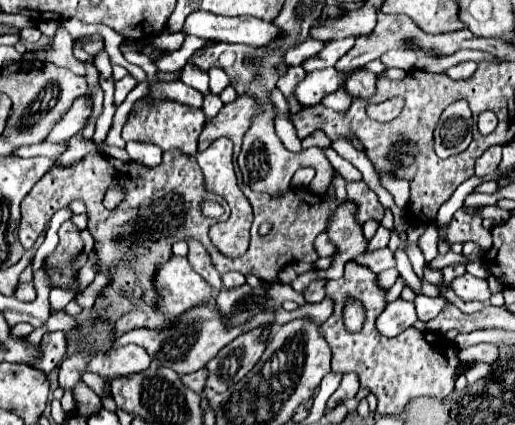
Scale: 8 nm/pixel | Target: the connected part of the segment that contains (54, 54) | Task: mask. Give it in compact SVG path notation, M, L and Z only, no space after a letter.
M59 22L52 48L48 51L45 49L36 50L36 59L42 62L53 62L57 66L65 66L74 74L85 76L86 68L84 63L74 57L71 48L73 48L73 38L67 34L63 24Z

